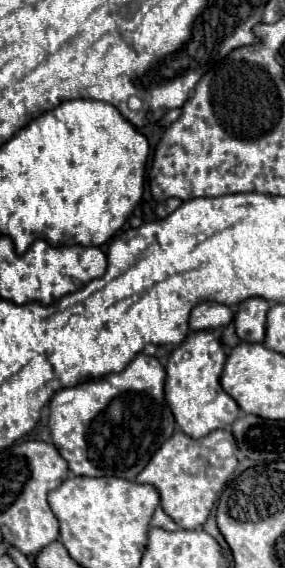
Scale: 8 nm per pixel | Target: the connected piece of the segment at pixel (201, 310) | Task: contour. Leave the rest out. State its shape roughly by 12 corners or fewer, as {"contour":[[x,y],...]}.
{"contour":[[201,302],[193,308],[189,328],[219,330],[233,320],[229,306]]}

